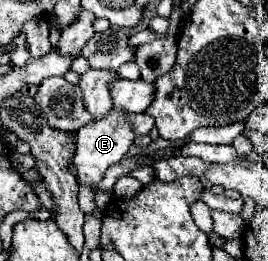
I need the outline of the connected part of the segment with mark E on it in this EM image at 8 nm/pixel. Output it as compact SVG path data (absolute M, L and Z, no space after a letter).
M110 109L108 115L104 115L102 119L96 119L96 121L90 121L88 125L84 125L76 133L76 139L78 139L78 149L76 149L76 155L74 155L76 179L78 179L80 185L94 187L102 179L104 171L110 165L116 165L126 157L126 153L130 151L136 135L132 131L132 123L130 123L128 113L118 111L118 109Z

